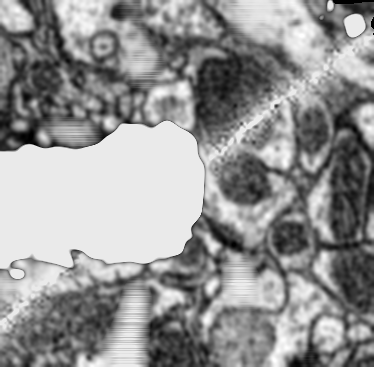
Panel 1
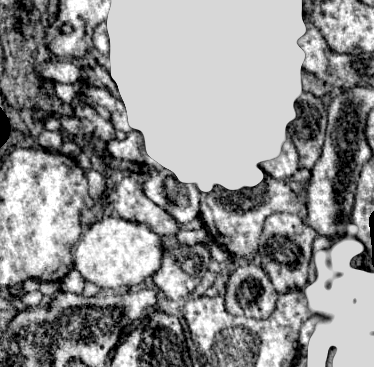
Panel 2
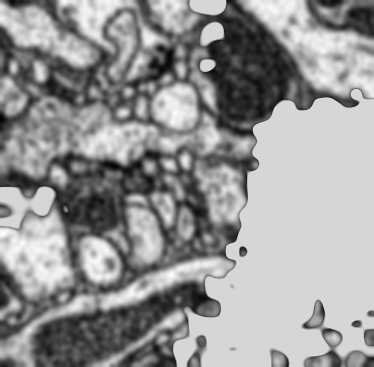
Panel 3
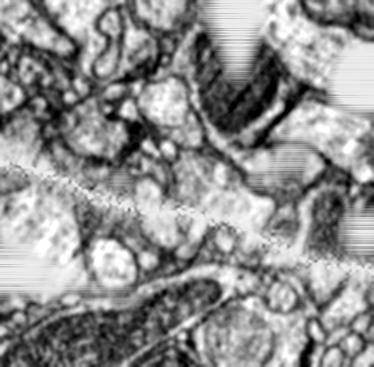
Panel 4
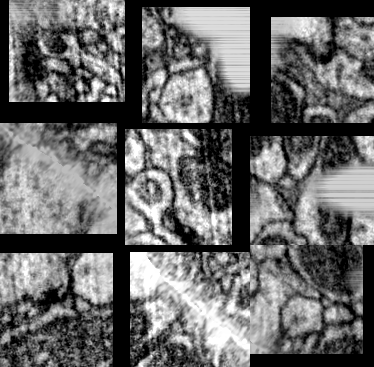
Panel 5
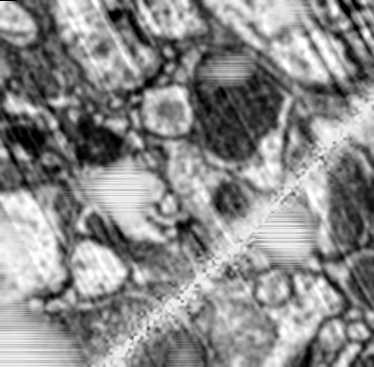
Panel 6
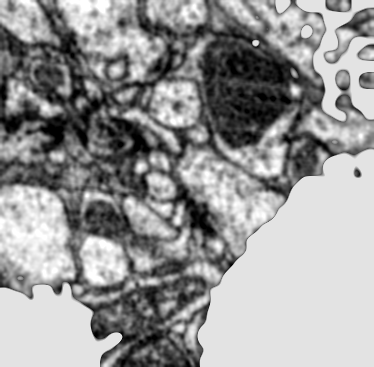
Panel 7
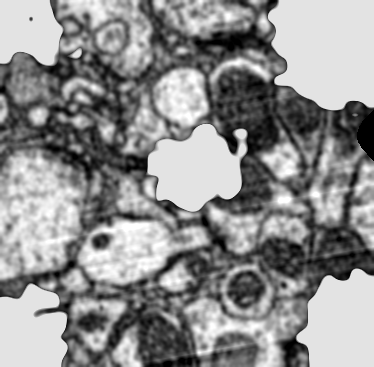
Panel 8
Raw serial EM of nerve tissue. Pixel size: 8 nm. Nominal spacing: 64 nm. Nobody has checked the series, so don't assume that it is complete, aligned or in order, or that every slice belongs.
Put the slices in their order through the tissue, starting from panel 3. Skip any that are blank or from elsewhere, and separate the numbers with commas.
3, 4, 7, 6, 1, 5, 2, 8

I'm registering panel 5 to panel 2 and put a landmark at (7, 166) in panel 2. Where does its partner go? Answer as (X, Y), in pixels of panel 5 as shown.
(9, 161)

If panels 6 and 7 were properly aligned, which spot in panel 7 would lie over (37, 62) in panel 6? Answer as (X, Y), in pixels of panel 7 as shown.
(46, 54)

